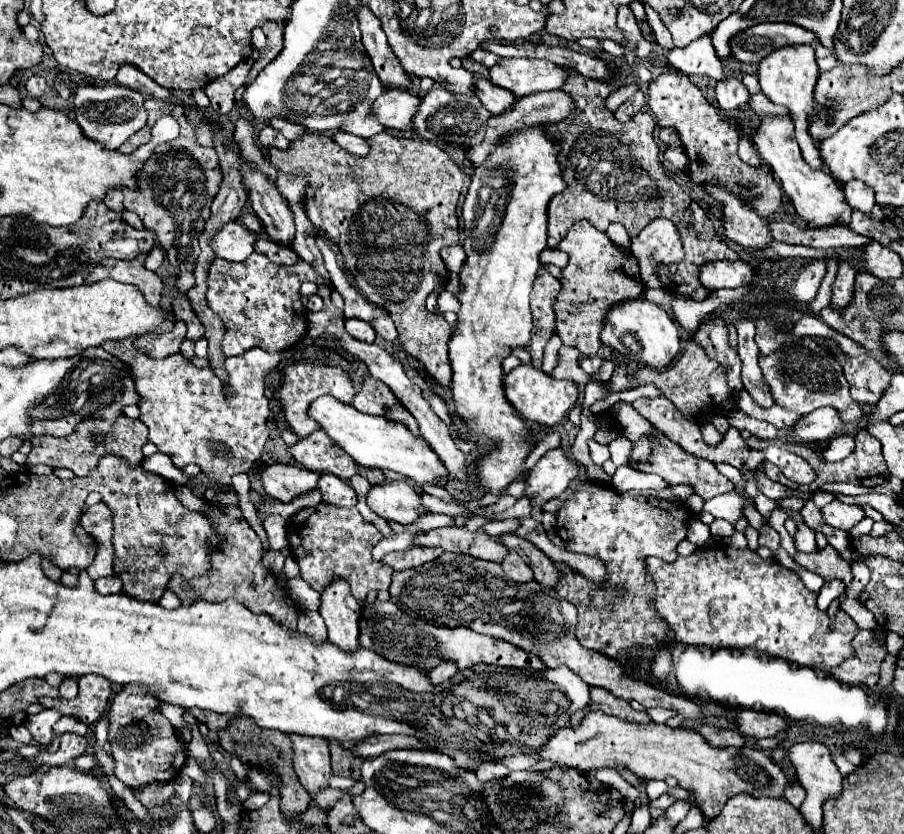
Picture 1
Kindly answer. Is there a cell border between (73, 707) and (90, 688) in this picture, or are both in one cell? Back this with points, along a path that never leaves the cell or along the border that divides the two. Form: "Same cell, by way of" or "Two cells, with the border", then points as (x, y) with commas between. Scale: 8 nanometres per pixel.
Same cell, by way of (86, 702)

